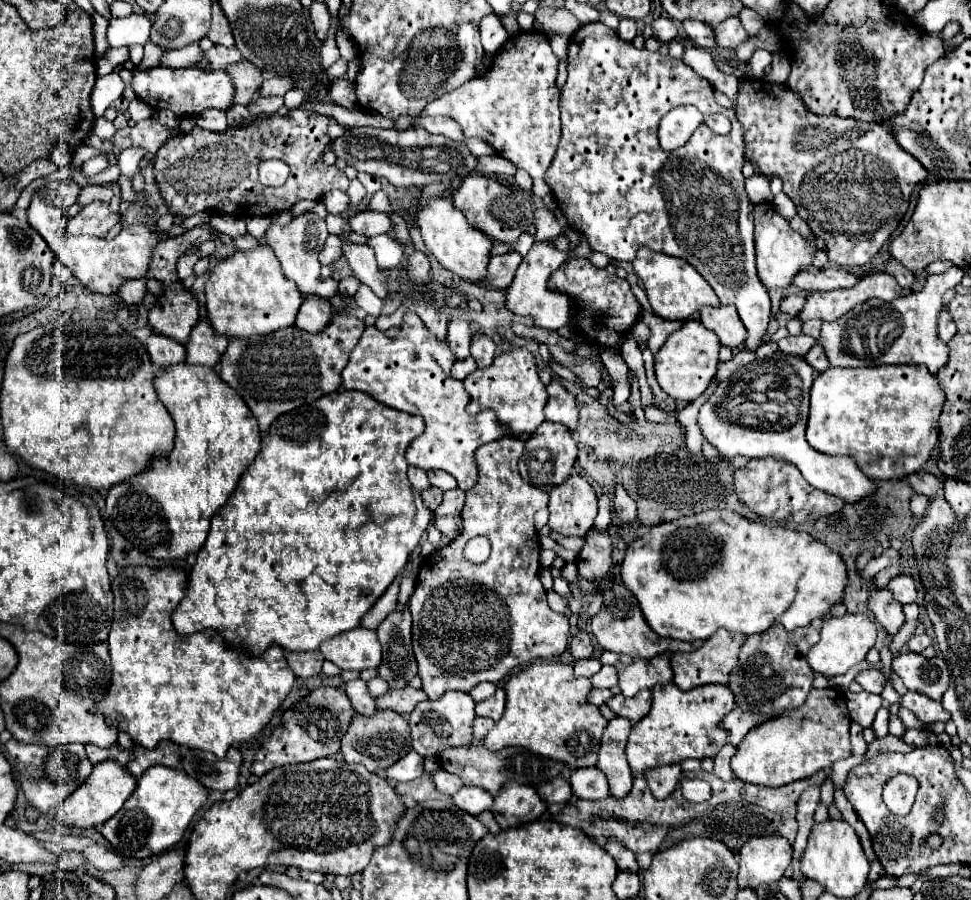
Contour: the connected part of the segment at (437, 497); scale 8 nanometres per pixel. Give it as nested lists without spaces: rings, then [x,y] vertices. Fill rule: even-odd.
[[[429,487],[429,489],[425,489],[425,491],[421,493],[421,497],[423,497],[425,507],[431,509],[431,511],[435,511],[435,509],[439,507],[439,503],[443,501],[443,491],[437,489],[437,487]]]

